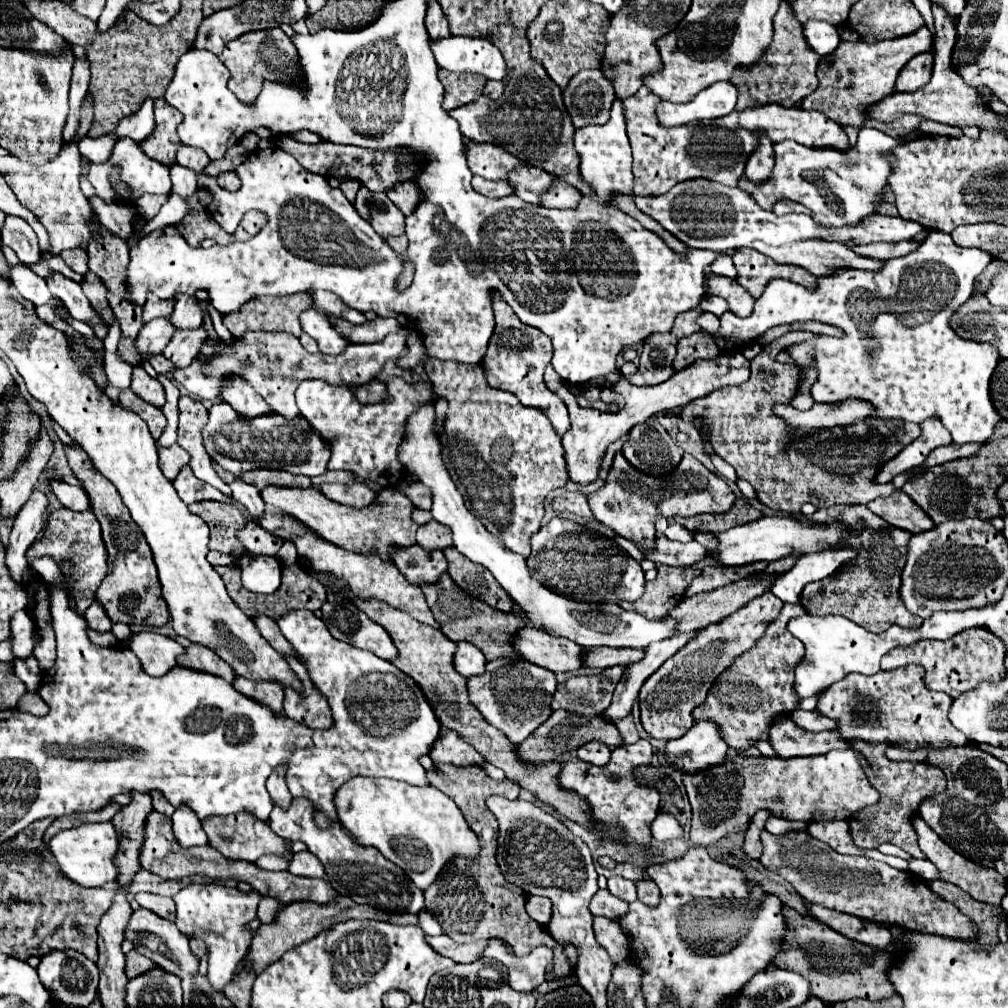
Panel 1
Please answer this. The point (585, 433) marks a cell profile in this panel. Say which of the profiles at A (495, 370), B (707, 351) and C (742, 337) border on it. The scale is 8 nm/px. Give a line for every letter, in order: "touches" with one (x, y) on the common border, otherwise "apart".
A: touches (560, 399)
B: touches (699, 360)
C: touches (731, 350)

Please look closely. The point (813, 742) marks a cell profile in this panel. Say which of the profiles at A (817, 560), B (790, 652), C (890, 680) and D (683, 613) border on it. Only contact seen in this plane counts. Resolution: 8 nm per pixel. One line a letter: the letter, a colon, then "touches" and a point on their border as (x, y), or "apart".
A: apart
B: touches (773, 722)
C: touches (841, 735)
D: apart

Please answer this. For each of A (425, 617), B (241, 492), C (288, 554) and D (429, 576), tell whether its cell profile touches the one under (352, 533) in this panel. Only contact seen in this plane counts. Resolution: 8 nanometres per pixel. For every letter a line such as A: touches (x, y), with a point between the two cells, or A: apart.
A: touches (328, 540)
B: touches (263, 500)
C: apart
D: touches (399, 547)

